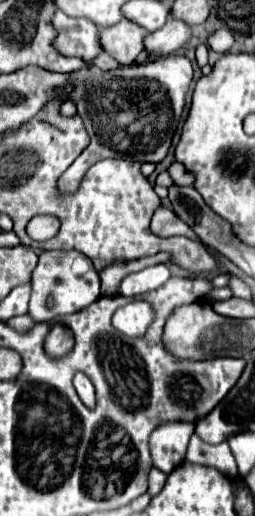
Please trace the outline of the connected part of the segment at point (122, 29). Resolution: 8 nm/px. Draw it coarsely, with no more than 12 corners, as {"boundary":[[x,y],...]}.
{"boundary":[[129,19],[101,29],[101,45],[121,65],[145,49],[147,29]]}

